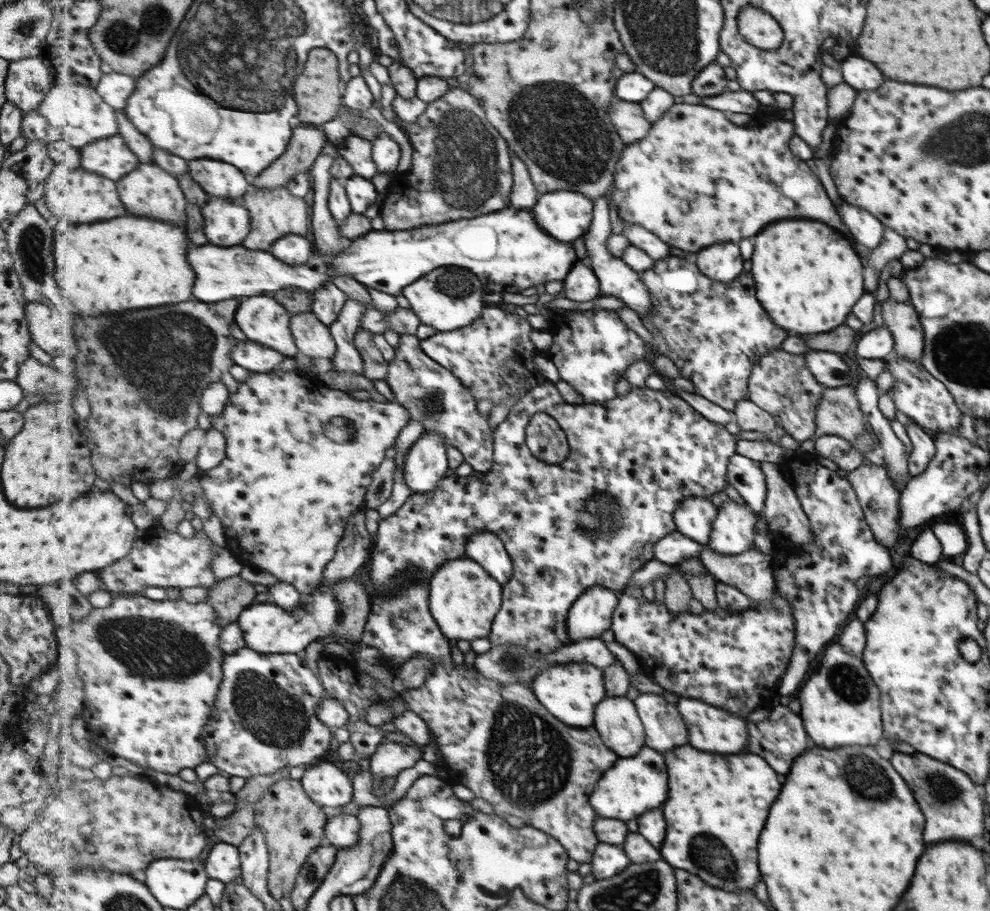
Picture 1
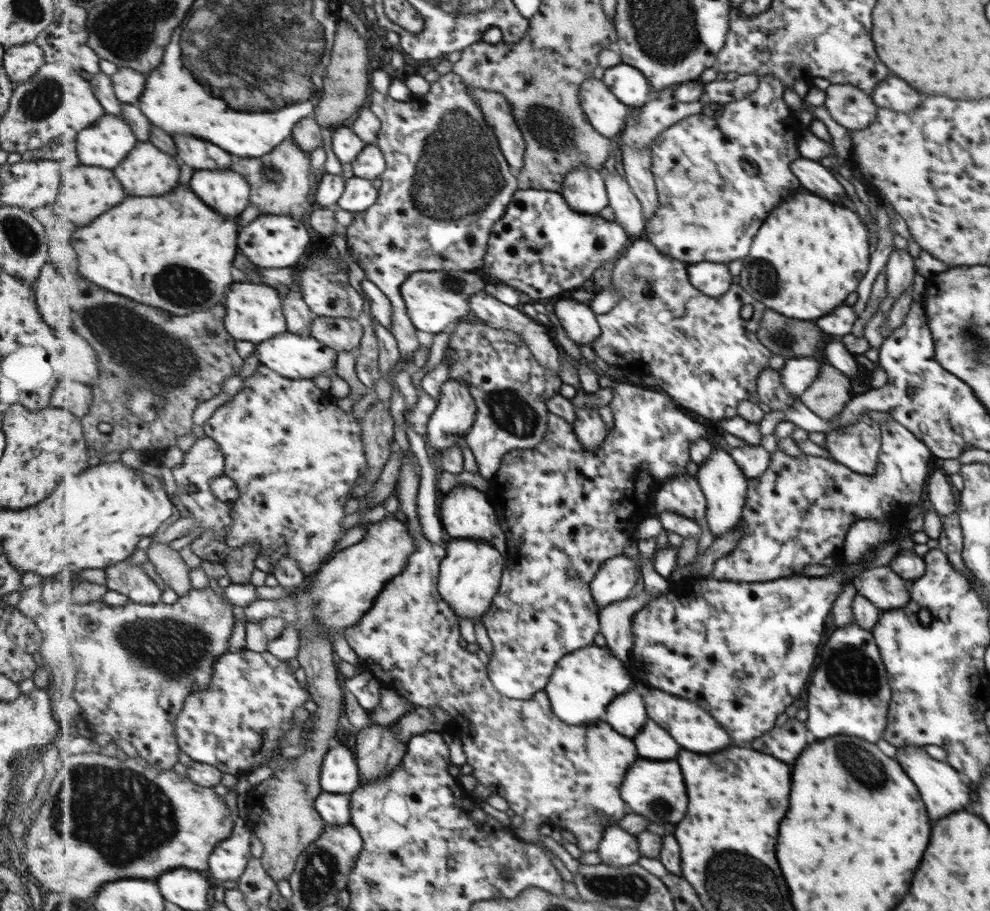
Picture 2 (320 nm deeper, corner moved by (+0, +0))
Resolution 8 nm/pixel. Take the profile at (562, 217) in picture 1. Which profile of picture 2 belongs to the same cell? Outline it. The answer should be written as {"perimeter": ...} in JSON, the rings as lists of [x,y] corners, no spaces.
{"perimeter":[[[588,166],[568,172],[561,192],[569,206],[580,213],[599,214],[610,205],[604,175]]]}

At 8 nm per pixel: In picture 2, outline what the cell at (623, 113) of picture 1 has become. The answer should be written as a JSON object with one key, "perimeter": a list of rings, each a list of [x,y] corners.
{"perimeter":[[[604,79],[585,81],[580,90],[580,102],[589,122],[601,134],[609,138],[623,134],[633,108],[621,102]]]}

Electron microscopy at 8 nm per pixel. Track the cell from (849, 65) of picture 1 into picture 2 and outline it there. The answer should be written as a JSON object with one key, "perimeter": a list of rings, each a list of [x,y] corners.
{"perimeter":[[[895,76],[877,84],[870,97],[878,108],[888,108],[905,114],[919,106],[922,101],[921,96],[909,84]]]}

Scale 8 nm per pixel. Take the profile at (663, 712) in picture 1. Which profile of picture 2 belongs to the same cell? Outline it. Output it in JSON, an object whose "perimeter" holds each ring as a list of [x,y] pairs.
{"perimeter":[[[653,720],[647,722],[647,726],[635,738],[635,742],[637,748],[641,750],[641,756],[643,758],[649,756],[651,760],[671,760],[677,758],[681,752],[681,746],[675,742],[675,738]]]}

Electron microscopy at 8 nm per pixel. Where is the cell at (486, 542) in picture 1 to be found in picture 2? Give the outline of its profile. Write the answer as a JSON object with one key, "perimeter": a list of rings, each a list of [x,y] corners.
{"perimeter":[[[469,484],[454,486],[444,495],[440,509],[440,517],[448,534],[453,539],[487,541],[493,546],[496,546],[505,557],[509,554],[508,538],[505,534],[505,530],[503,530],[503,527],[500,525],[500,518],[496,513],[496,507],[490,502],[488,495],[477,490],[477,488]]]}

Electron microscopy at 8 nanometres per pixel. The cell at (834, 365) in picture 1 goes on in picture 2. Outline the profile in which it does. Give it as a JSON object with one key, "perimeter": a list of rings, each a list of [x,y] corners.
{"perimeter":[[[813,357],[786,359],[779,370],[781,387],[791,396],[799,397],[817,378],[818,364]]]}

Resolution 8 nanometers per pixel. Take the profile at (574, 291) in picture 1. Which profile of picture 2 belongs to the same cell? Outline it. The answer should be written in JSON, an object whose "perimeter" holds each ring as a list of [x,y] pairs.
{"perimeter":[[[567,296],[556,302],[553,313],[566,331],[566,336],[576,344],[593,344],[602,335],[598,315],[587,303]]]}

